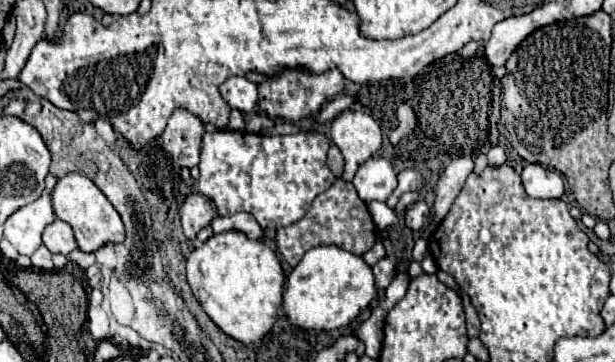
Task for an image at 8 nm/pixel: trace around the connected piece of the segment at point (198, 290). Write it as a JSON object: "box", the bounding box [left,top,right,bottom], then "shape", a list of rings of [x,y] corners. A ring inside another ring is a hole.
{"box":[187,230,283,344],"shape":[[[229,230],[221,234],[213,234],[209,240],[205,240],[199,248],[195,248],[189,258],[187,258],[187,282],[191,286],[193,296],[205,310],[205,314],[229,336],[243,344],[251,344],[265,336],[269,328],[275,324],[277,318],[277,308],[281,304],[283,296],[283,268],[277,258],[277,254],[263,242],[259,240],[249,240],[243,232],[239,230]]]}

